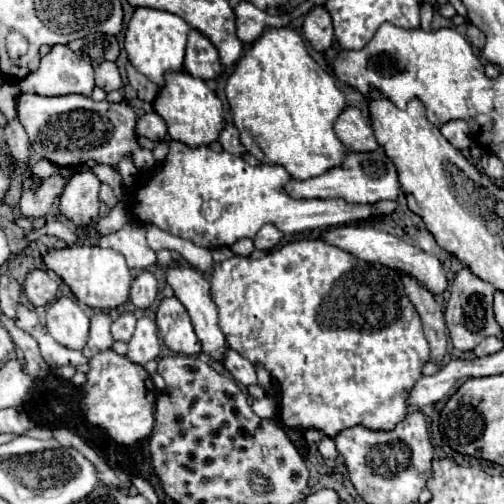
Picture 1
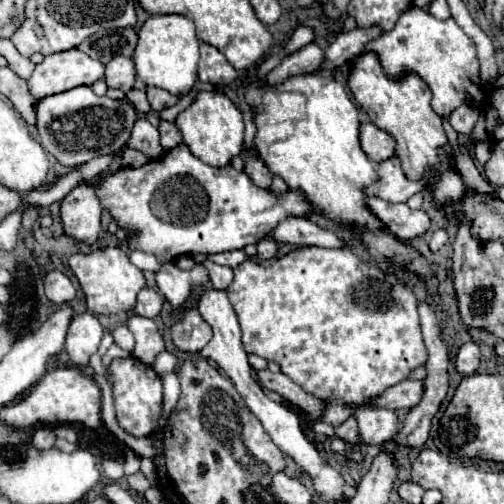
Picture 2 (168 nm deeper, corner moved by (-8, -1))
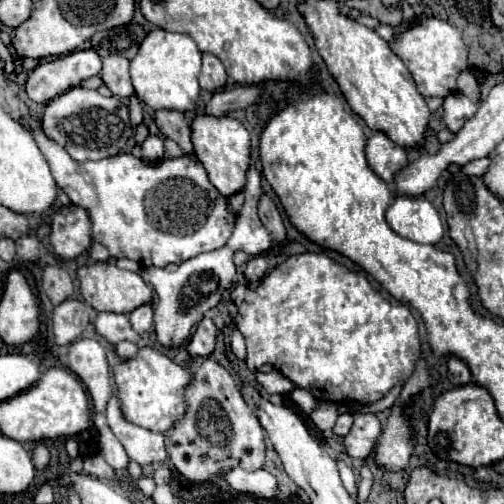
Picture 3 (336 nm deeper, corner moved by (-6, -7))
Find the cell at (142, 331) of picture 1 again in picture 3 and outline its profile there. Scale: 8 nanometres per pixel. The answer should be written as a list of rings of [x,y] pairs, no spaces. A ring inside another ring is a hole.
[[[100,312],[94,322],[94,330],[98,336],[102,336],[110,344],[118,344],[122,340],[138,342],[138,334],[132,330],[130,320],[126,314],[114,314],[114,312]]]

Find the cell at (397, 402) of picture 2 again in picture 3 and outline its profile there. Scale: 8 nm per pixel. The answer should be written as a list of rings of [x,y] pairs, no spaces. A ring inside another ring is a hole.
[[[296,388],[296,390],[292,390],[290,392],[290,398],[292,398],[292,402],[296,402],[306,414],[310,414],[314,408],[316,408],[316,398],[308,392],[308,390],[302,390],[302,388]]]

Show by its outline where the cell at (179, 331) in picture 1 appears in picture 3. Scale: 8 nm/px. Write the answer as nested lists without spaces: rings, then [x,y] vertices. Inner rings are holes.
[[[204,318],[198,324],[198,328],[196,328],[196,332],[190,338],[186,348],[188,348],[188,352],[192,356],[210,356],[214,352],[214,348],[216,348],[216,340],[218,340],[216,324],[210,318]]]

